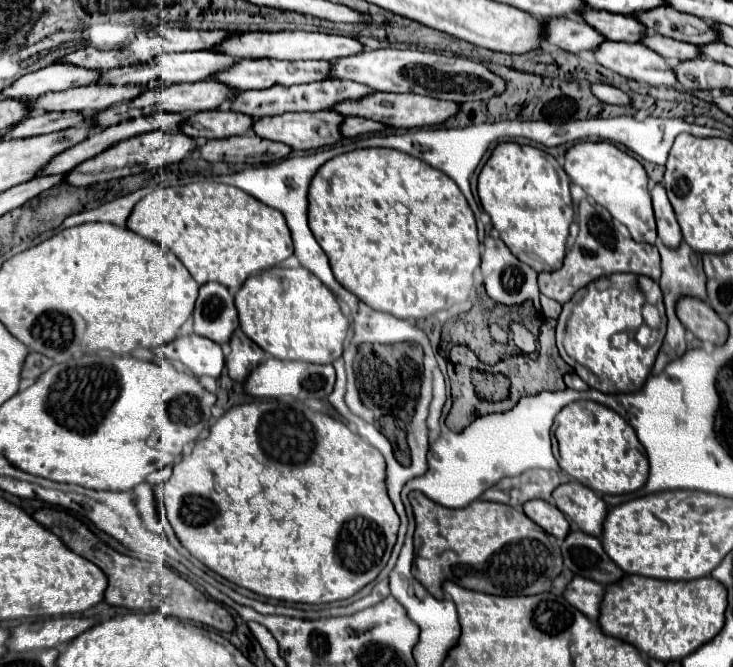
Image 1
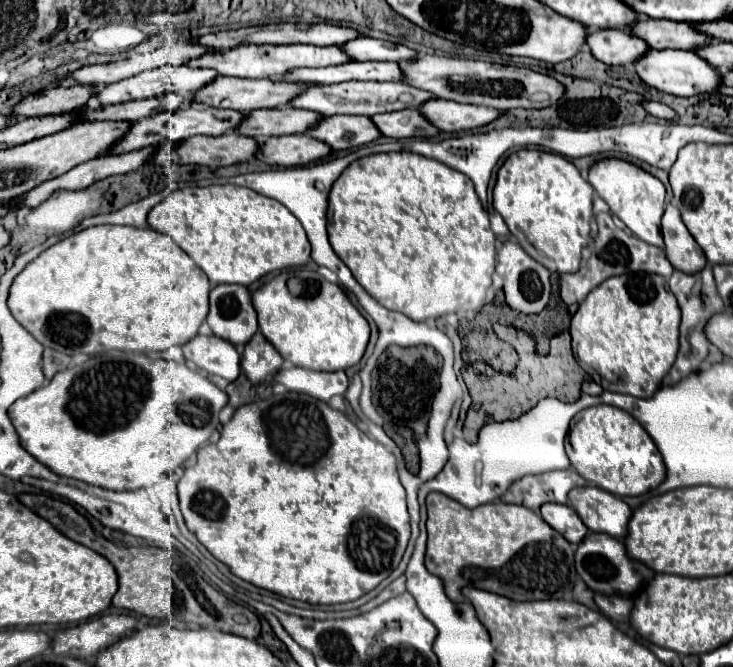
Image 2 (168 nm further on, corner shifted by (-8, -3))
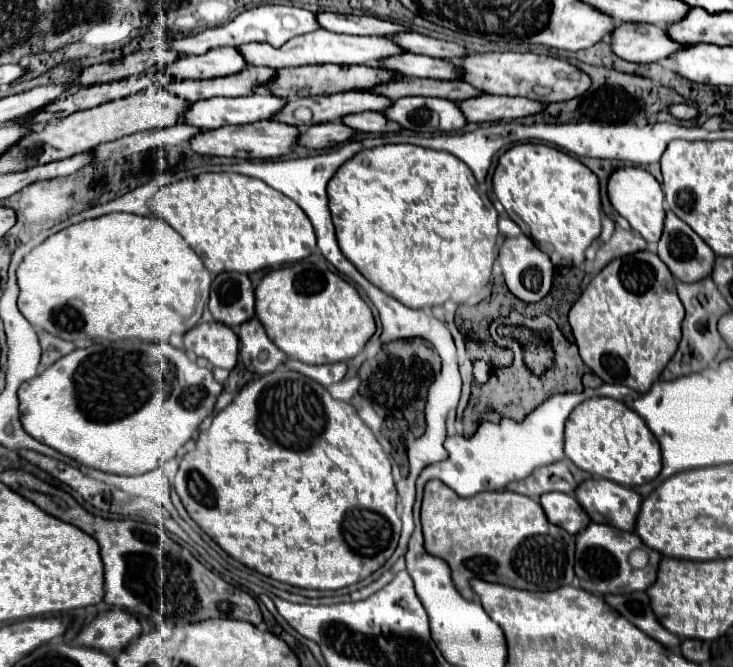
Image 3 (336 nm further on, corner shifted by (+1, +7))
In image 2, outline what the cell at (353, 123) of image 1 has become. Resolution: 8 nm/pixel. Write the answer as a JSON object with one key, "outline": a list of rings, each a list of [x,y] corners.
{"outline":[[[400,110],[400,112],[390,112],[390,114],[378,114],[372,116],[376,128],[380,130],[382,136],[404,140],[404,138],[434,138],[438,130],[424,120],[416,110]]]}

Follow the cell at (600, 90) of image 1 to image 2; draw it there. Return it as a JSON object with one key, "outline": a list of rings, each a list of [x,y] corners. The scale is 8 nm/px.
{"outline":[[[642,100],[642,106],[644,106],[644,110],[646,110],[648,114],[652,114],[652,116],[656,116],[656,118],[666,118],[666,120],[670,120],[670,118],[676,116],[668,106],[664,106],[664,104],[660,104],[660,102],[654,102],[654,100]]]}

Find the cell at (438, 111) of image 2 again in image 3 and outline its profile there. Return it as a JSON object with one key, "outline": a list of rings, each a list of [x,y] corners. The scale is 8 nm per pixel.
{"outline":[[[477,96],[461,102],[461,110],[469,122],[515,120],[543,112],[547,102],[519,96]]]}

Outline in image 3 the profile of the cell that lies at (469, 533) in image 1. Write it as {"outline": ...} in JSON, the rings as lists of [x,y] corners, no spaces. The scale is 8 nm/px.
{"outline":[[[431,480],[425,486],[421,524],[425,534],[425,550],[433,556],[443,558],[453,572],[453,582],[463,598],[473,600],[475,594],[469,586],[471,578],[481,578],[485,582],[501,582],[521,590],[557,590],[575,580],[575,536],[563,528],[551,524],[541,508],[541,504],[529,496],[517,492],[481,492],[473,498],[457,496],[441,480]]]}

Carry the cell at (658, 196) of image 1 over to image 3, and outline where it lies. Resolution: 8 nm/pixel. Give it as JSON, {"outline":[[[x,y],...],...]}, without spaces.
{"outline":[[[667,212],[657,254],[679,282],[701,282],[701,278],[709,278],[717,258],[673,212]]]}

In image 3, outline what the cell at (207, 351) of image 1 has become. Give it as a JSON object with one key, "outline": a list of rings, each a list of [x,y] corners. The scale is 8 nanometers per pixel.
{"outline":[[[221,322],[197,324],[185,334],[185,348],[207,358],[213,366],[233,370],[239,356],[239,338]]]}

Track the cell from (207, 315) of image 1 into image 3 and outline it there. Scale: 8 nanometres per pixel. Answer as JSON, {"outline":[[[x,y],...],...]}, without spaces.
{"outline":[[[221,272],[211,284],[209,310],[217,322],[231,328],[255,316],[255,290],[249,276],[241,272]]]}

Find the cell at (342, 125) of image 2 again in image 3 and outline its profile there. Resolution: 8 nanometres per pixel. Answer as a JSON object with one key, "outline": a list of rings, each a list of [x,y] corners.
{"outline":[[[361,112],[361,114],[351,114],[343,118],[343,124],[359,130],[359,132],[399,132],[403,130],[397,122],[387,120],[385,114],[381,112]]]}

